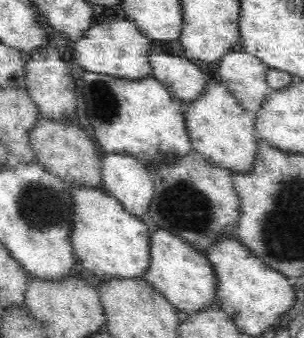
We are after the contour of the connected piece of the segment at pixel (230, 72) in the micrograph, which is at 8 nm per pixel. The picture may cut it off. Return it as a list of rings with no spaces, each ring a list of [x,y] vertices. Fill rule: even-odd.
[[[241,42],[233,44],[219,59],[221,83],[233,93],[233,89],[253,91],[250,113],[257,111],[264,97],[271,90],[267,85],[268,67],[257,57],[242,49]]]

